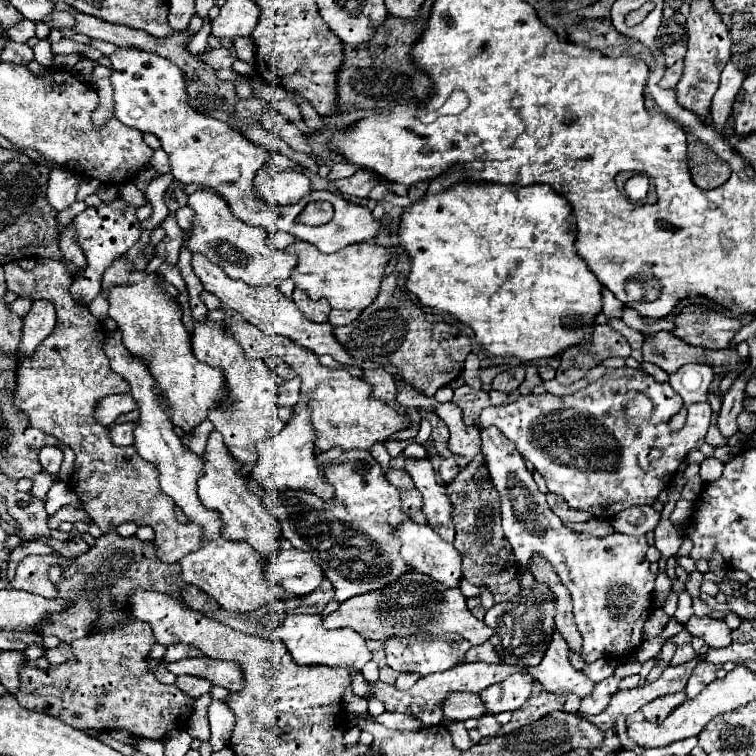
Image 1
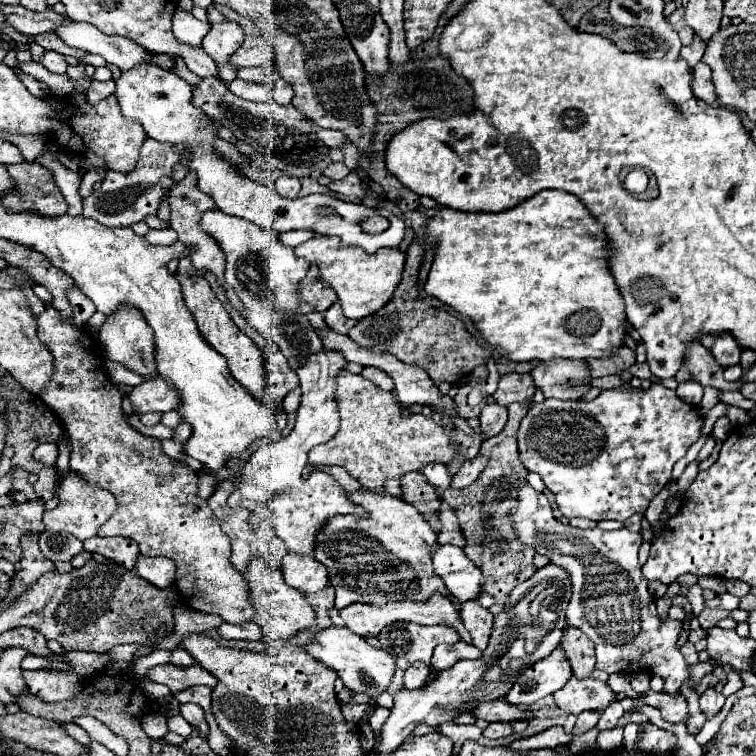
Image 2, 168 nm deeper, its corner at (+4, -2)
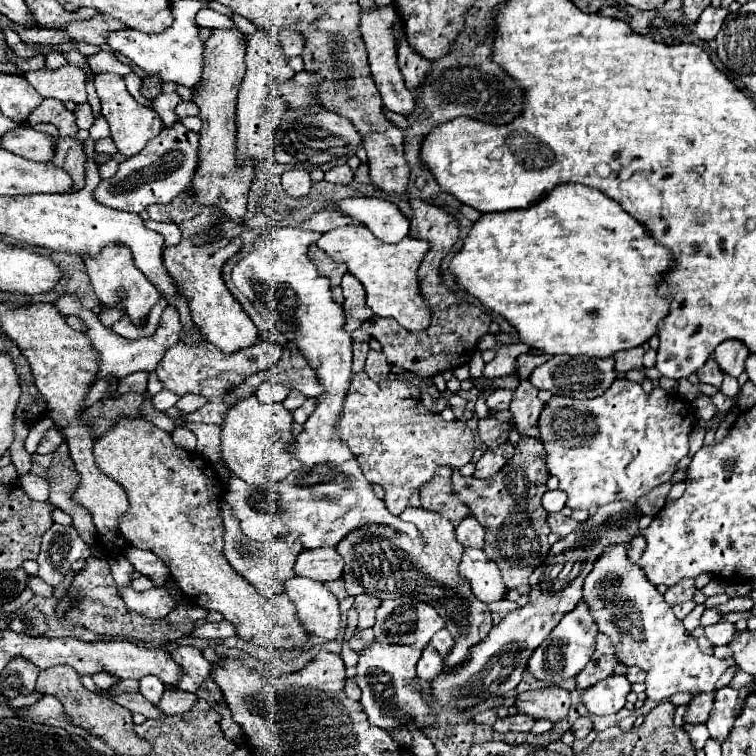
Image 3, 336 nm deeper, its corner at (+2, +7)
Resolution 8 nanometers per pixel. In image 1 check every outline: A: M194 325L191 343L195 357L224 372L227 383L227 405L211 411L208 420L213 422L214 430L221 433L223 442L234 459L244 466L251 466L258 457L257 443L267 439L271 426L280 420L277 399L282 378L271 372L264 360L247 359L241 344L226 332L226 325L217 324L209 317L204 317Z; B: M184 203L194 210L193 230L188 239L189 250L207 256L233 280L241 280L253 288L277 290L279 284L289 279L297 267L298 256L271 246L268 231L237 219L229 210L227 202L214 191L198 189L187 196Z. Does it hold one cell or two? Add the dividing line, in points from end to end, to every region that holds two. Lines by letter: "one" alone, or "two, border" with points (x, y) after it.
A: one
B: one

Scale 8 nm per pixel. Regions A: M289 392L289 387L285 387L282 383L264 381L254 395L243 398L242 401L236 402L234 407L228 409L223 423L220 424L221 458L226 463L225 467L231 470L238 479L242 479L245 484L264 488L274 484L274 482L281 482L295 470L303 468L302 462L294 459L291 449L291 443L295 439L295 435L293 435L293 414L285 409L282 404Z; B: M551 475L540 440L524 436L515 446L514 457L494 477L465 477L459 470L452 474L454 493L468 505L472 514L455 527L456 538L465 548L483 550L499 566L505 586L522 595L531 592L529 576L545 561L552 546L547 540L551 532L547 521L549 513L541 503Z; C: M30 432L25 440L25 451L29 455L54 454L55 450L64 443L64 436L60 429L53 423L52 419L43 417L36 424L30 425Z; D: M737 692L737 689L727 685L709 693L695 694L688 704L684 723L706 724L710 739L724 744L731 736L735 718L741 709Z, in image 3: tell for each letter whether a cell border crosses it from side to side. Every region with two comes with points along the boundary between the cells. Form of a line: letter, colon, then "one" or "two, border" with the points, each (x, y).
A: two, border (254, 394), (262, 402), (281, 403)
B: two, border (472, 515), (484, 529), (485, 543), (482, 549)
C: two, border (55, 426), (52, 426), (42, 436), (36, 446), (36, 451)
D: two, border (716, 690), (713, 708), (706, 723)

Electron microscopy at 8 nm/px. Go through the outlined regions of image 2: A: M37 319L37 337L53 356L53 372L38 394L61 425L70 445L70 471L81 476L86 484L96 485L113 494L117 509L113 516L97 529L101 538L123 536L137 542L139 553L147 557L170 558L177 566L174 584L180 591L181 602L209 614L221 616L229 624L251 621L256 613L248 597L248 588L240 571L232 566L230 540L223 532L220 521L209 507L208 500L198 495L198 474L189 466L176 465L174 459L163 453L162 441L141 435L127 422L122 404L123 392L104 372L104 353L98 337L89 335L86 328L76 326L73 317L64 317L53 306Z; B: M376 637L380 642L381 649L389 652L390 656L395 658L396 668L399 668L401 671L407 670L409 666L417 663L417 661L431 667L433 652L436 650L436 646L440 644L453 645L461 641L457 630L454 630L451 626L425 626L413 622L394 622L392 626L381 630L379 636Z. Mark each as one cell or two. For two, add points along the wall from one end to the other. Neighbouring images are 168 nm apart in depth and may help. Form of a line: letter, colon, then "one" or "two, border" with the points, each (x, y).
A: one
B: one

